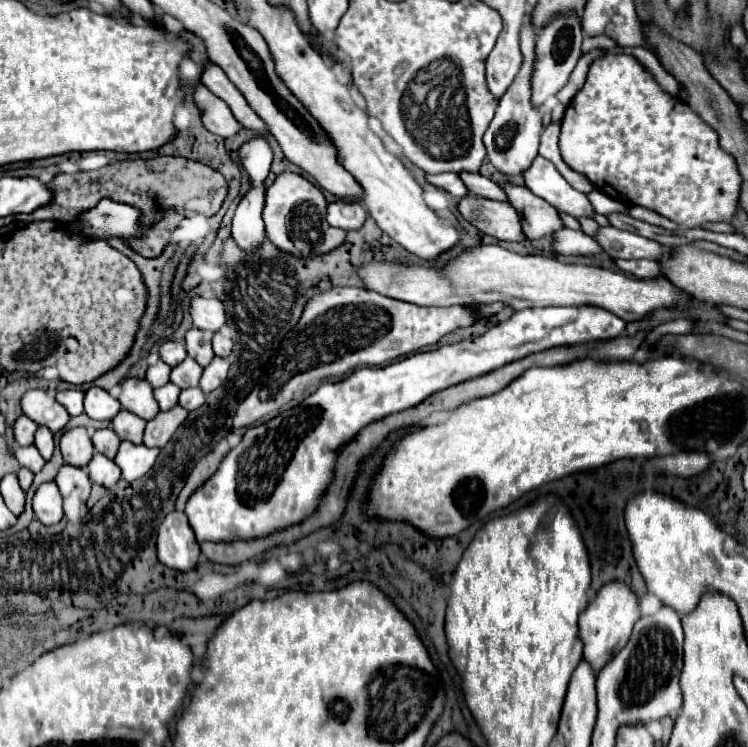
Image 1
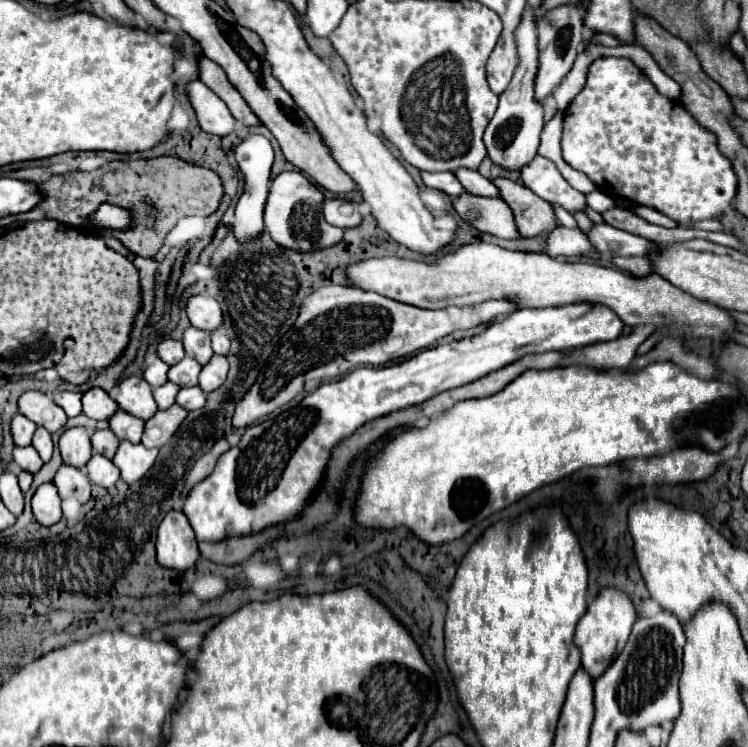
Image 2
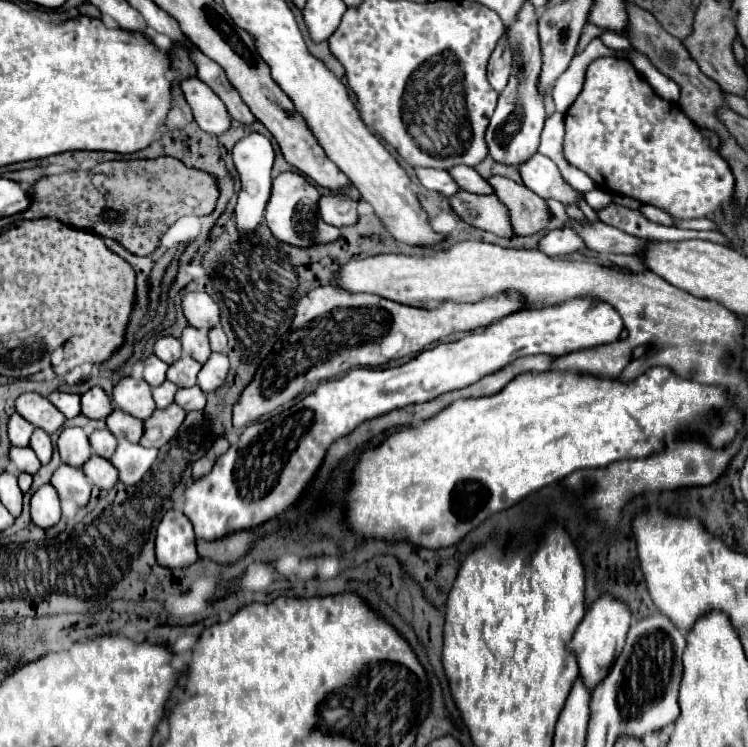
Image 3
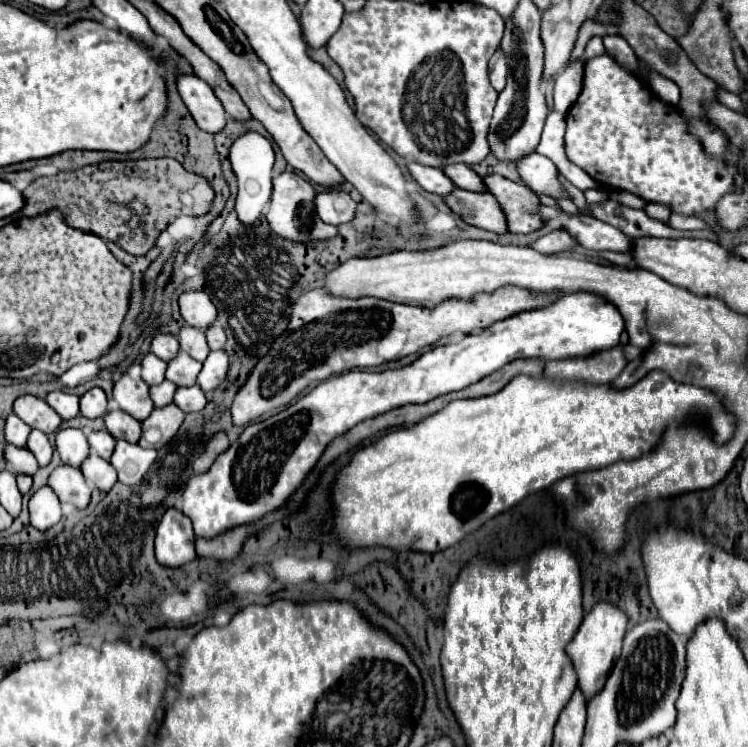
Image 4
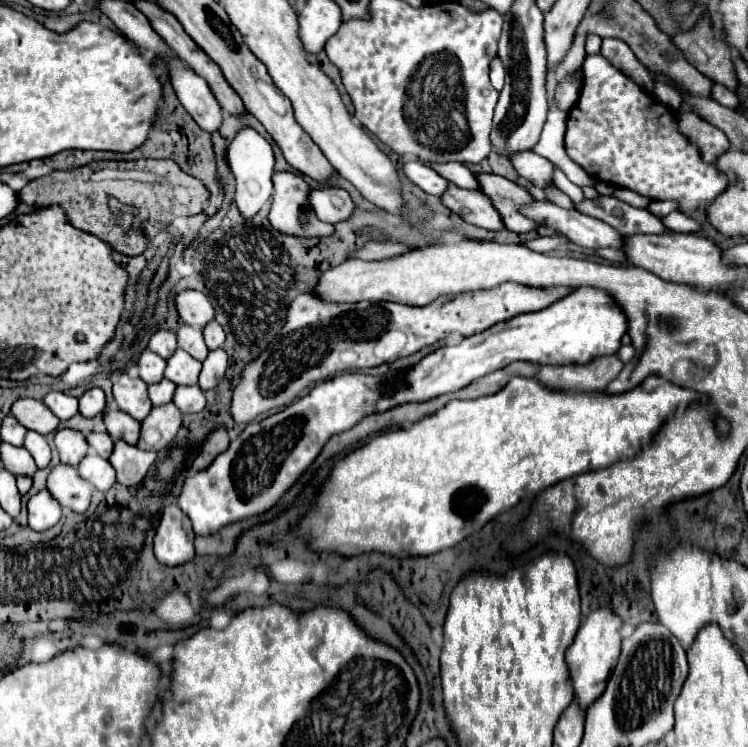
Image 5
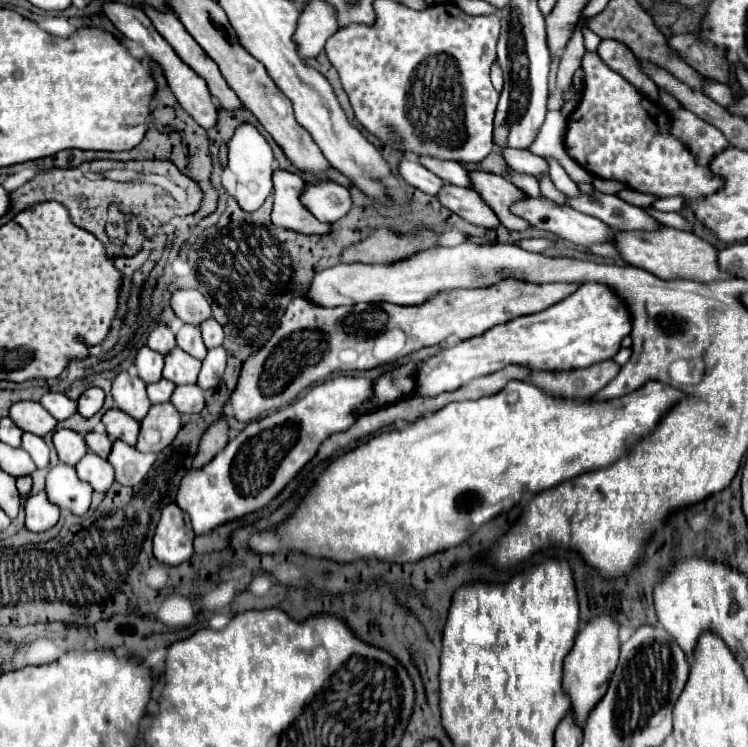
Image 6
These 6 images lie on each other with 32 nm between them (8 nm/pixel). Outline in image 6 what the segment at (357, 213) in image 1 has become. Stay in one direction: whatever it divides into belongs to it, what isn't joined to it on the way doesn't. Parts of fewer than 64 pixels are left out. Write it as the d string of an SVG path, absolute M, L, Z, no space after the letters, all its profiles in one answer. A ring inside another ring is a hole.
M328 180L310 186L306 184L302 202L320 222L328 222L328 224L344 218L352 208L348 190Z

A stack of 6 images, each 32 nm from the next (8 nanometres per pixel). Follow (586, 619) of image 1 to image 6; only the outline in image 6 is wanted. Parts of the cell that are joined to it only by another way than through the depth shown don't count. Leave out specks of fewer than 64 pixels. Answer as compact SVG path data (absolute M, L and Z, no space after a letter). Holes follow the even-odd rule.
M594 614L578 632L572 652L568 652L564 660L564 688L572 700L572 708L580 724L586 722L588 712L596 706L596 702L606 694L612 672L618 664L620 640L618 640L620 624L608 614Z

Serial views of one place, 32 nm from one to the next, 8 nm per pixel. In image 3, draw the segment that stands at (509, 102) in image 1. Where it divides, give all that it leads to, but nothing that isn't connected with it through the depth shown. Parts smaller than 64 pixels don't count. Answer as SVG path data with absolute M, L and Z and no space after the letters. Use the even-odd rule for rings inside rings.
M524 2L518 14L518 20L516 24L512 24L508 34L510 34L510 44L512 44L516 62L512 68L508 86L502 90L496 112L486 130L486 144L488 144L490 156L496 162L508 164L508 166L520 166L524 164L524 160L530 160L536 154L540 144L540 132L544 128L544 118L546 118L544 102L536 88L542 60L540 60L540 42L538 42L538 14L532 4Z

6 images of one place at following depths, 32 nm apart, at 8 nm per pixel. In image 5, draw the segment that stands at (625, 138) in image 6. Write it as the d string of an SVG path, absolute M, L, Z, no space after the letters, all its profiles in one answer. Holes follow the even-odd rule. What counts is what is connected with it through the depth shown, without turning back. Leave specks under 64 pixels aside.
M586 56L582 64L582 92L578 102L568 110L566 128L566 154L578 166L582 166L594 180L612 184L618 188L632 190L650 200L674 200L678 210L684 214L706 208L730 186L730 176L718 170L716 162L704 162L700 148L682 134L678 126L678 116L664 104L660 104L652 94L644 92L632 78L612 66L604 56Z

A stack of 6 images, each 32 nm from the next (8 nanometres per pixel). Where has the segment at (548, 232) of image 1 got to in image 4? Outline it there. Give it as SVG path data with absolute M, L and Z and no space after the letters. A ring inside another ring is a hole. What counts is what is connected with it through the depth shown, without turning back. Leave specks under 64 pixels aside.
M492 174L484 178L488 192L496 196L508 218L508 228L514 234L530 234L540 230L546 222L540 216L540 198L524 184L512 182L504 176Z

